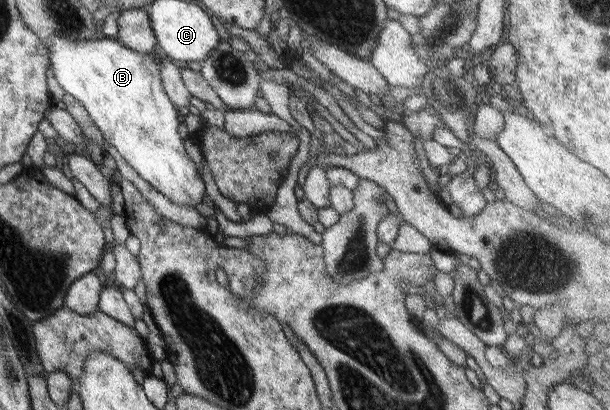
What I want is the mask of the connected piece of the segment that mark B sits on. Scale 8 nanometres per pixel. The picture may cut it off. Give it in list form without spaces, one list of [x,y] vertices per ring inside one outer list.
[[[54,34],[46,48],[58,85],[84,107],[103,139],[146,183],[182,207],[206,201],[202,178],[177,133],[178,112],[160,81],[162,59],[130,51],[116,39],[100,35],[94,40],[74,42]]]

